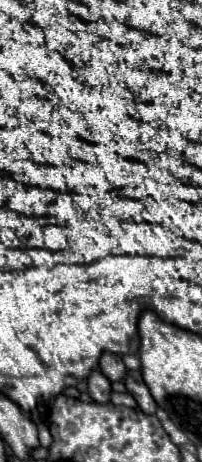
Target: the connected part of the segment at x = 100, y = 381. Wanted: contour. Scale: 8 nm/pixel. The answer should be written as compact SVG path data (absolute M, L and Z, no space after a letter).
M95 368L95 370L91 372L91 376L87 378L87 390L89 390L89 394L91 394L91 398L93 398L95 402L105 404L105 402L109 402L111 382L101 374L99 368Z

